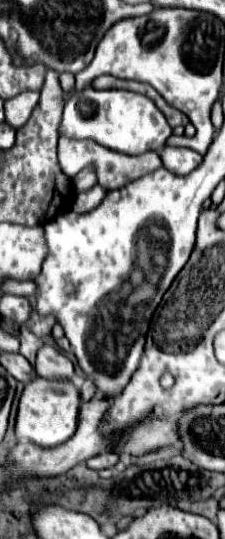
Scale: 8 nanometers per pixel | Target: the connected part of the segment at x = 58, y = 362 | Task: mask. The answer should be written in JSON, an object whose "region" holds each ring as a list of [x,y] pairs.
{"region":[[[43,346],[43,350],[39,350],[35,370],[45,380],[67,380],[69,382],[73,378],[73,364],[65,358],[65,354],[55,350],[53,346]]]}

